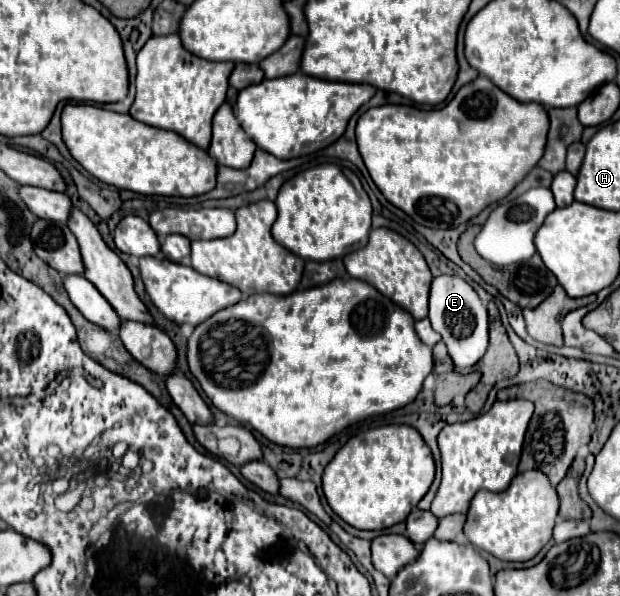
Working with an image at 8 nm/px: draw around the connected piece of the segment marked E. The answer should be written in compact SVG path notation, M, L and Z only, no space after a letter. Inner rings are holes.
M456 275L434 277L430 289L430 313L428 319L432 329L442 335L442 341L448 347L448 353L456 367L472 367L488 347L488 313L482 305L478 293Z

